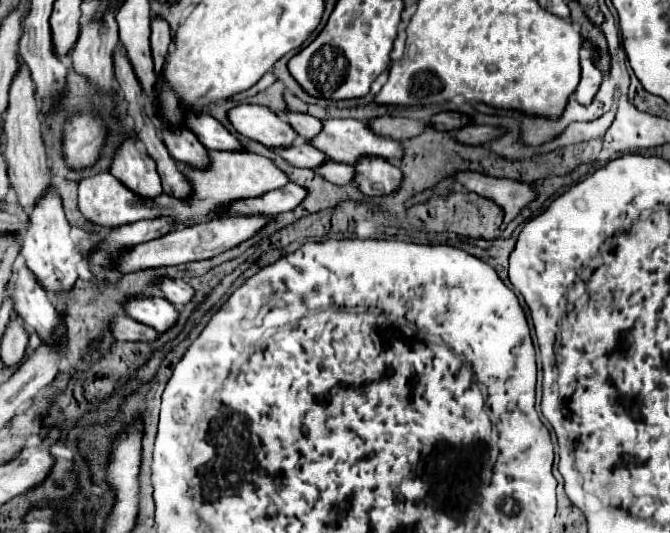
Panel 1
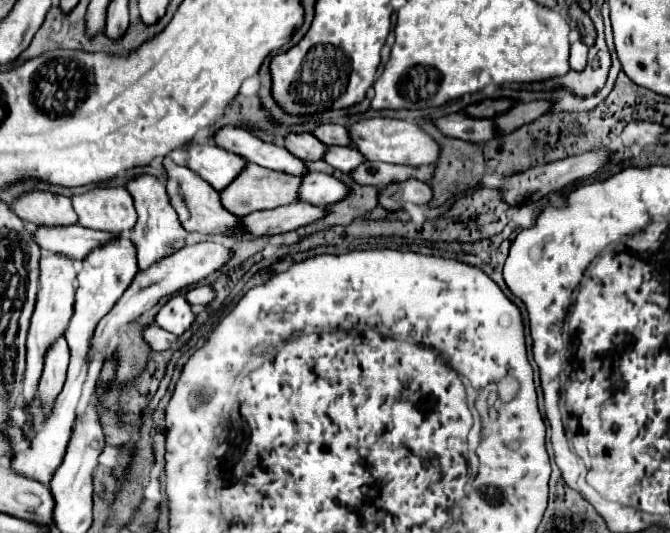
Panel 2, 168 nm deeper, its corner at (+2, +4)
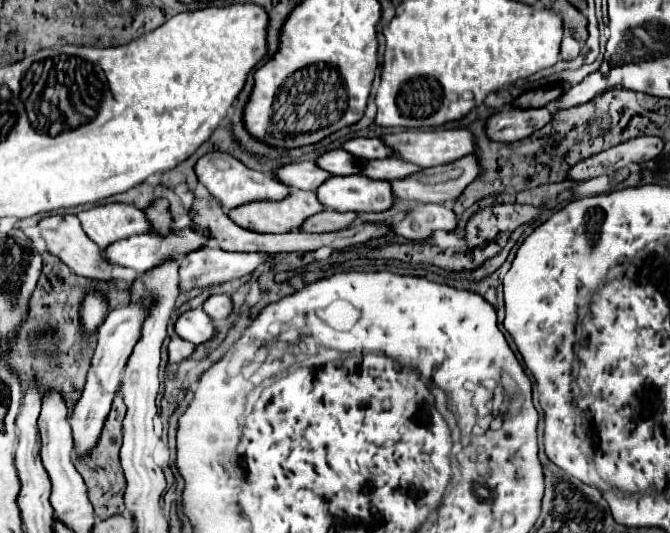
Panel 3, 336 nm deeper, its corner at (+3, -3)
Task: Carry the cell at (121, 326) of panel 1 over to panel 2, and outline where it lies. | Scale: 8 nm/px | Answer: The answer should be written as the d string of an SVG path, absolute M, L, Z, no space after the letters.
M154 324L154 326L148 326L148 328L144 330L144 338L146 338L148 344L152 346L152 350L158 350L158 352L172 348L172 346L176 344L176 340L178 340L176 334L168 332L168 330L164 330L164 328L156 326L156 324Z

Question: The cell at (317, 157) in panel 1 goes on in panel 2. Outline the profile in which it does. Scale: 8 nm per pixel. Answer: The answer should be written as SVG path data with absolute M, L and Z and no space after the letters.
M332 146L332 148L328 148L328 158L324 158L324 160L328 164L332 164L334 168L346 172L346 174L354 172L360 164L366 162L366 158L356 148L352 148L352 146L348 146L348 148Z

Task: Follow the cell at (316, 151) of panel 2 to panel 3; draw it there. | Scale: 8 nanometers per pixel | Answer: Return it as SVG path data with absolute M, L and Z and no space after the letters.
M343 149L327 151L321 157L317 157L315 163L321 169L327 169L327 173L331 173L331 175L353 175L353 173L359 173L359 159L349 155Z

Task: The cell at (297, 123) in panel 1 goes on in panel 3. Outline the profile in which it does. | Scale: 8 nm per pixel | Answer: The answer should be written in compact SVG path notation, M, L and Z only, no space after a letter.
M355 137L355 139L349 139L343 143L343 149L347 153L351 153L353 157L361 157L365 161L371 161L371 159L385 159L385 157L391 157L393 151L379 139L367 139L367 137Z

